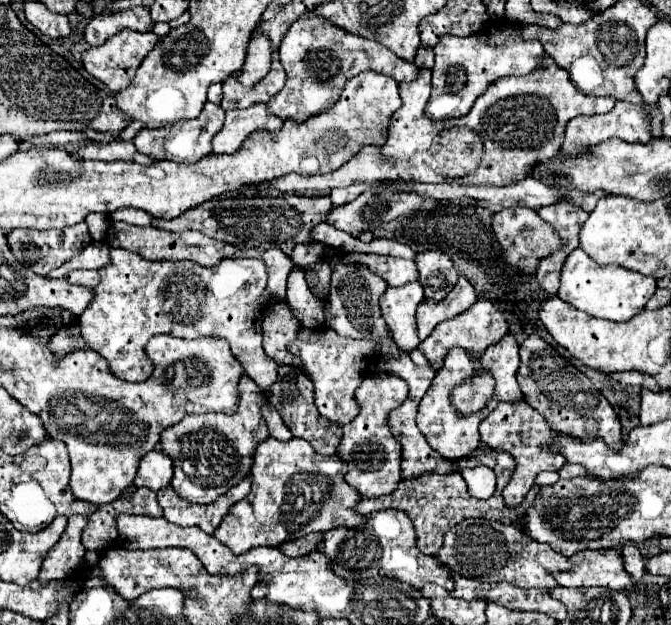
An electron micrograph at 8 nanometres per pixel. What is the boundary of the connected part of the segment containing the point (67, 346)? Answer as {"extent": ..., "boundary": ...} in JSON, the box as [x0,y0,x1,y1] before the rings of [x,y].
{"extent":[51,319,89,359],"boundary":[[[73,319],[69,325],[63,325],[53,337],[51,337],[51,353],[59,359],[59,357],[65,357],[73,351],[79,351],[79,349],[89,349],[89,345],[83,341],[81,337],[81,329],[79,329],[79,321]]]}

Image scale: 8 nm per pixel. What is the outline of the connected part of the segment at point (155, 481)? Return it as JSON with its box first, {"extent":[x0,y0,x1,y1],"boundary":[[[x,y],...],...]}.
{"extent":[135,449,173,491],"boundary":[[[155,449],[147,453],[139,461],[139,471],[135,477],[135,487],[149,487],[153,491],[159,491],[163,485],[169,485],[173,477],[173,463],[167,453]]]}

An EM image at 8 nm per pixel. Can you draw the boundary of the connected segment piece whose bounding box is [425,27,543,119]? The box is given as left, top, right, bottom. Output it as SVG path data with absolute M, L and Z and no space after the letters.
M487 27L469 37L443 35L435 47L435 81L425 107L427 115L431 119L463 117L495 79L535 71L541 55L543 45L539 41L525 41L519 33L509 33L509 27Z

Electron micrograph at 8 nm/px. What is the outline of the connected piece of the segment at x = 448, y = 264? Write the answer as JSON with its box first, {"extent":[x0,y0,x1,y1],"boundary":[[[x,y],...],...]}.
{"extent":[415,249,459,301],"boundary":[[[437,249],[417,253],[415,263],[419,271],[419,283],[425,289],[425,297],[433,301],[445,299],[459,279],[455,263],[443,251]]]}

